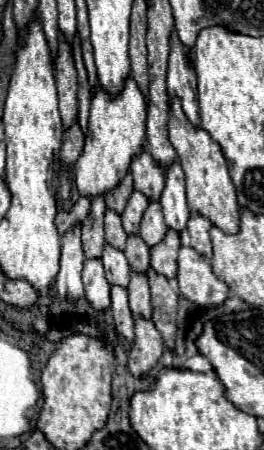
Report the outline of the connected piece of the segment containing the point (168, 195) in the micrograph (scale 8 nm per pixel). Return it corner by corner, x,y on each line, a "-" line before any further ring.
174,160
166,168
166,186
162,190
160,204
162,204
162,212
164,212
166,226
172,226
174,230
180,232
186,226
186,222
188,222
190,210
186,206
184,172
182,172
178,160

